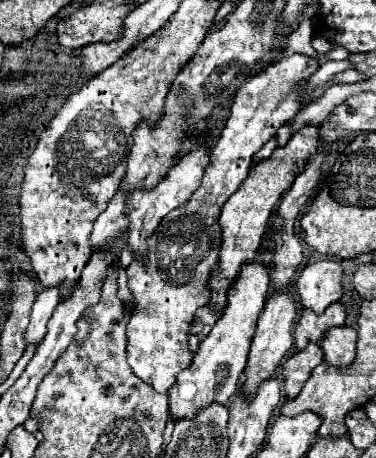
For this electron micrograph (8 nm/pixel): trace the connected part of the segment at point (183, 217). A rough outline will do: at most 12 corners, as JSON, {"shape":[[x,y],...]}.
{"shape":[[319,61],[271,63],[237,91],[199,189],[125,269],[127,363],[167,395],[193,363],[221,207],[297,113]]}

